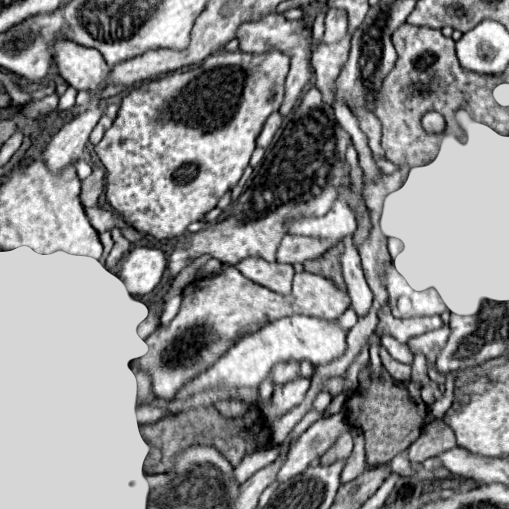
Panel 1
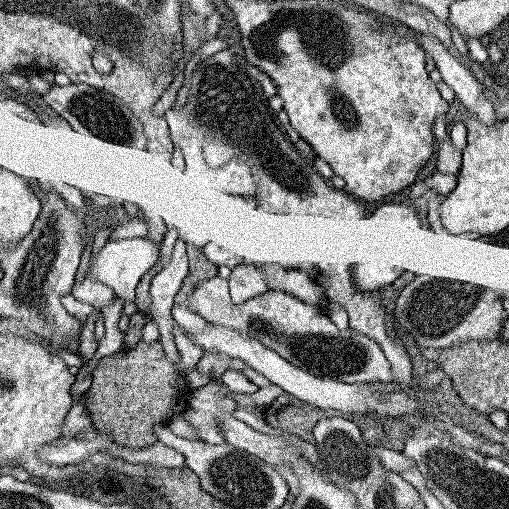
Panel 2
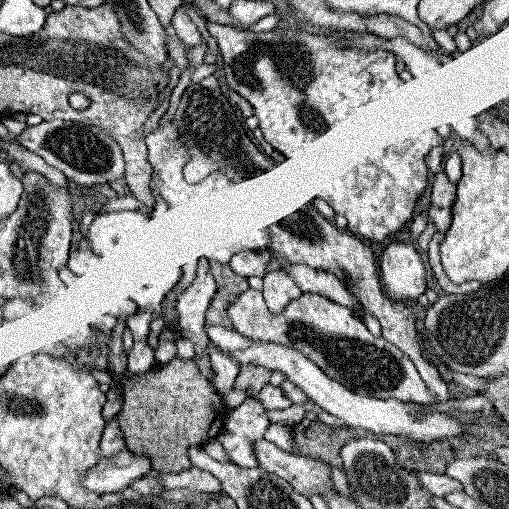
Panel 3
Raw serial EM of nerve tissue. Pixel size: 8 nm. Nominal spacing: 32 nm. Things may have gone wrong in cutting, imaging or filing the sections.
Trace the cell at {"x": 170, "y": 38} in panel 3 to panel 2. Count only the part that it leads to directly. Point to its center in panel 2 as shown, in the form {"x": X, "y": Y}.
{"x": 192, "y": 41}

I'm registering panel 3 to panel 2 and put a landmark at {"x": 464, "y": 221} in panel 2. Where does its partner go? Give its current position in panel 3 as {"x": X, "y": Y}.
{"x": 462, "y": 265}

